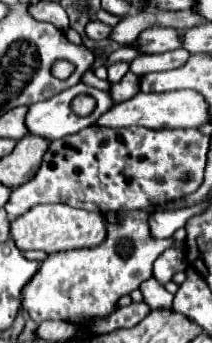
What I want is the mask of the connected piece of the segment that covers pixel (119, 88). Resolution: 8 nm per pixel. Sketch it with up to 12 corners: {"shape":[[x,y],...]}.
{"shape":[[129,71],[112,85],[115,103],[132,98],[139,91],[139,77]]}

